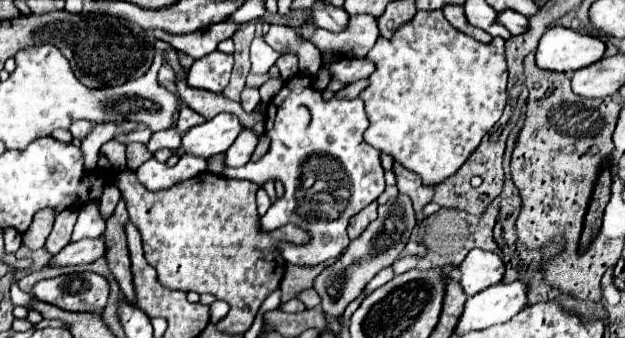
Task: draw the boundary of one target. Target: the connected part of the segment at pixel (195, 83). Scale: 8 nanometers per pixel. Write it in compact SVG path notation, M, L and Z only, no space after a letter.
M215 50L193 62L187 76L187 86L219 94L225 90L229 82L231 68L233 68L233 56Z

